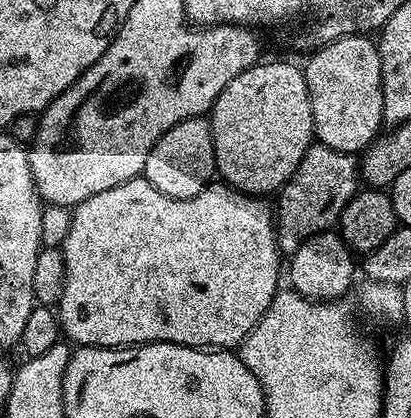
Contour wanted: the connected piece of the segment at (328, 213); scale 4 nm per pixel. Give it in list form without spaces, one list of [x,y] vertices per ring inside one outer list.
[[[313,143],[306,151],[302,163],[298,163],[296,176],[284,184],[274,201],[276,214],[276,241],[280,244],[280,252],[290,255],[302,242],[319,233],[327,233],[339,222],[346,203],[358,192],[358,161],[351,153],[334,151],[330,147]]]

